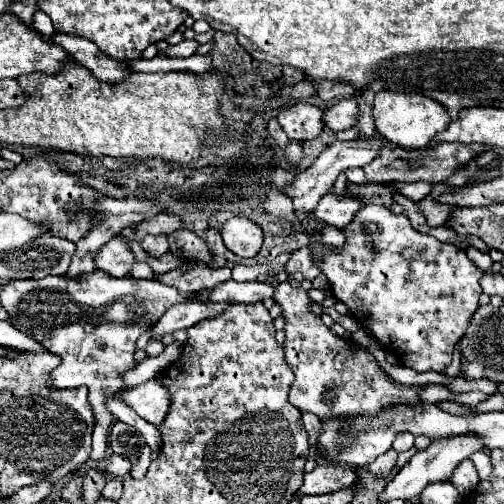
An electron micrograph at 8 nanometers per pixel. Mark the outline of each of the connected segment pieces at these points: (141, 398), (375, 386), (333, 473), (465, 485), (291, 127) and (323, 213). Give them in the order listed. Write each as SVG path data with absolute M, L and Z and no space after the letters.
M148 380L122 392L122 400L146 422L160 426L170 406L170 394L156 380Z
M288 280L280 282L276 286L274 300L280 304L286 320L284 352L296 376L290 386L290 404L294 404L298 410L312 412L326 420L328 416L372 416L372 412L380 412L386 406L420 402L418 386L404 386L390 380L370 352L332 334L332 330L322 324L322 318L310 310L312 300L304 288L292 286Z
M316 466L312 472L304 474L302 494L330 494L346 486L356 484L356 472L350 468L336 466Z
M464 460L452 474L452 484L458 488L458 492L462 496L470 494L478 486L478 482L480 482L480 478L478 478L478 472L476 472L472 460Z
M296 102L290 108L282 110L278 114L278 122L288 134L288 138L300 140L300 142L314 140L324 128L322 110L306 102Z
M328 192L326 196L322 196L318 206L314 208L314 216L326 224L334 224L336 228L346 228L346 224L350 224L350 220L354 218L360 206L362 202L356 198Z

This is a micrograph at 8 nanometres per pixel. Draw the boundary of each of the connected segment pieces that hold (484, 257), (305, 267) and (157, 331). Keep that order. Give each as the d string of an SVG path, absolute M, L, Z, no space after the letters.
M468 248L466 250L466 254L468 254L468 258L482 270L482 272L486 272L486 270L490 270L490 266L492 266L492 258L486 254L486 252L482 252L482 250L478 250L478 248Z
M310 246L292 252L292 254L290 254L290 260L288 260L288 264L286 264L286 272L288 272L288 274L302 272L302 276L304 276L306 280L314 280L314 278L320 274L320 268L316 268L316 262L314 262L314 258L312 258L310 252L312 252Z
M204 290L200 292L194 300L184 300L180 304L174 304L166 310L166 314L152 326L150 336L152 338L162 338L164 334L172 334L176 330L186 330L194 326L196 322L204 318L214 318L220 316L232 302L216 304L210 300L210 294Z

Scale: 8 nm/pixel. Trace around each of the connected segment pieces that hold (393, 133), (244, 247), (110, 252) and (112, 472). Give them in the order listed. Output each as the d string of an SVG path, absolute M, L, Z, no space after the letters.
M382 90L374 96L372 116L374 116L376 132L380 132L392 144L398 144L400 148L408 148L408 150L426 148L428 142L434 138L434 134L442 132L446 124L450 124L448 112L432 98L426 98L422 94L400 94L390 90Z
M230 218L222 228L224 244L240 258L254 258L262 248L262 230L248 218Z
M112 238L110 242L106 242L96 254L94 254L94 262L98 270L108 272L110 276L122 278L130 272L132 264L136 262L134 252L130 250L130 246L120 240L120 238Z
M110 456L110 458L106 458L104 460L104 472L108 474L108 476L114 476L114 478L122 478L122 476L126 476L128 472L130 472L130 462L126 460L126 458L122 458L122 456Z

